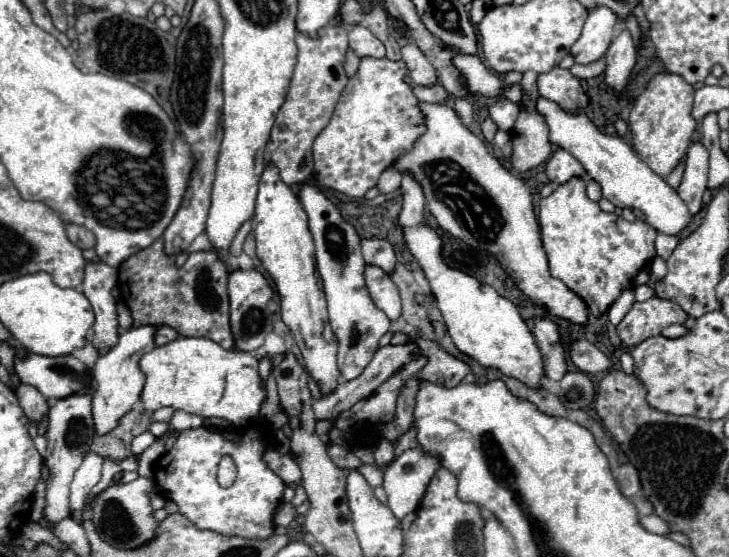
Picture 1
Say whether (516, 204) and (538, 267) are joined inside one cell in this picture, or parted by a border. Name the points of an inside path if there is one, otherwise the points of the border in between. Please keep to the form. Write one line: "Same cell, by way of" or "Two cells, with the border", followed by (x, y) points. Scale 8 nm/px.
Same cell, by way of (525, 236)

